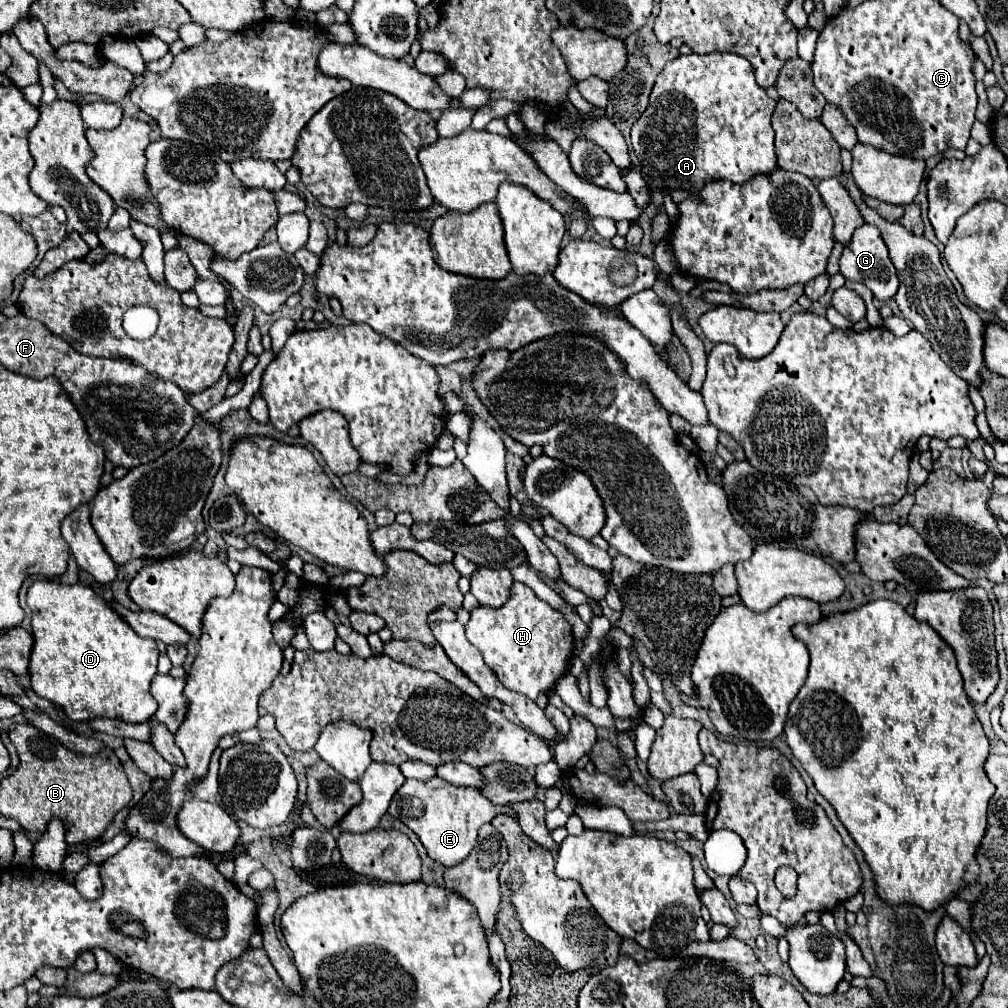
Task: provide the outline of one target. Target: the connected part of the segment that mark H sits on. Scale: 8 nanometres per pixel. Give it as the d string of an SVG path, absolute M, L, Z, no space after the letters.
M513 581L511 597L503 607L475 607L465 625L465 633L501 683L531 699L549 693L557 685L569 671L575 651L575 639L571 625L567 625L567 617L563 617L559 609L551 609L551 605L539 601L539 597L519 581Z

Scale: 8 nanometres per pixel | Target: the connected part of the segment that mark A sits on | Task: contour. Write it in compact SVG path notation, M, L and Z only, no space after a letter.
M735 53L679 55L659 73L649 97L649 107L631 127L631 145L641 165L641 173L651 177L659 189L665 189L675 203L693 197L699 189L717 179L745 183L751 177L771 173L777 167L773 149L771 113L775 101L755 83L749 61Z

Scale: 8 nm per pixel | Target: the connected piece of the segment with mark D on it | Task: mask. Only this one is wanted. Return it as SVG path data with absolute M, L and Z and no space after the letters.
M35 581L27 593L27 605L33 611L33 651L31 685L39 697L45 697L65 709L73 721L93 717L111 717L127 723L145 723L157 711L157 701L149 693L149 683L157 673L157 645L153 639L139 637L113 607L87 585L65 585L57 581Z

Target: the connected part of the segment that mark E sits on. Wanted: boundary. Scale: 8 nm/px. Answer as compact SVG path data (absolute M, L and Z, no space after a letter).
M435 777L431 781L419 781L419 779L407 779L401 789L395 793L389 811L391 817L403 821L409 829L417 833L423 847L427 849L429 857L445 867L457 865L471 853L477 841L479 827L495 817L497 807L489 803L479 789L471 787L455 787L441 777Z

